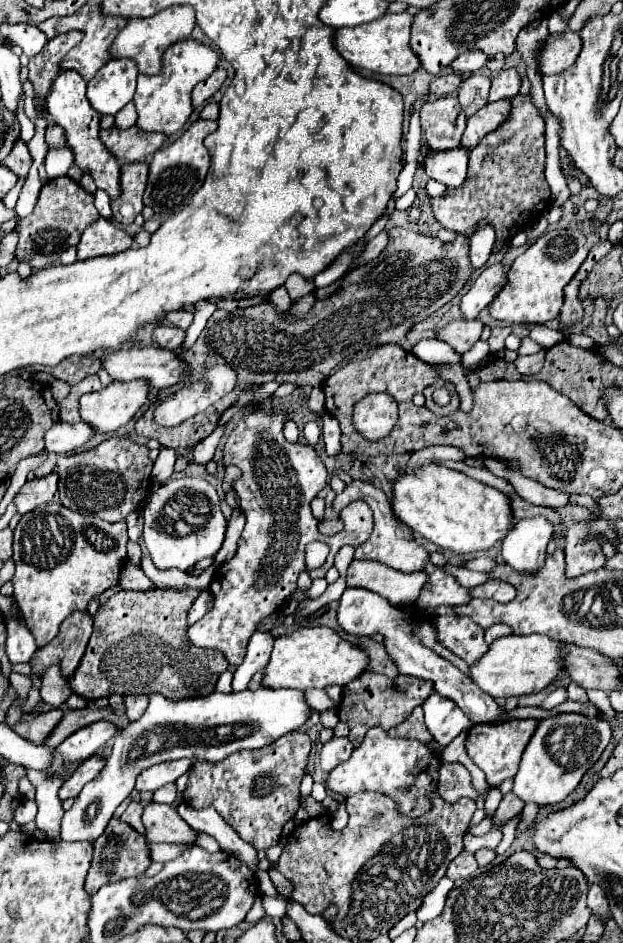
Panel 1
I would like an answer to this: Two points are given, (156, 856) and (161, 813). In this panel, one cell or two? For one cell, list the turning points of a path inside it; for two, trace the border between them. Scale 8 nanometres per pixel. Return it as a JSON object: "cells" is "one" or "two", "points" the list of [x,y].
{"cells":"two","points":[[148,843],[165,843],[174,846],[188,847]]}

